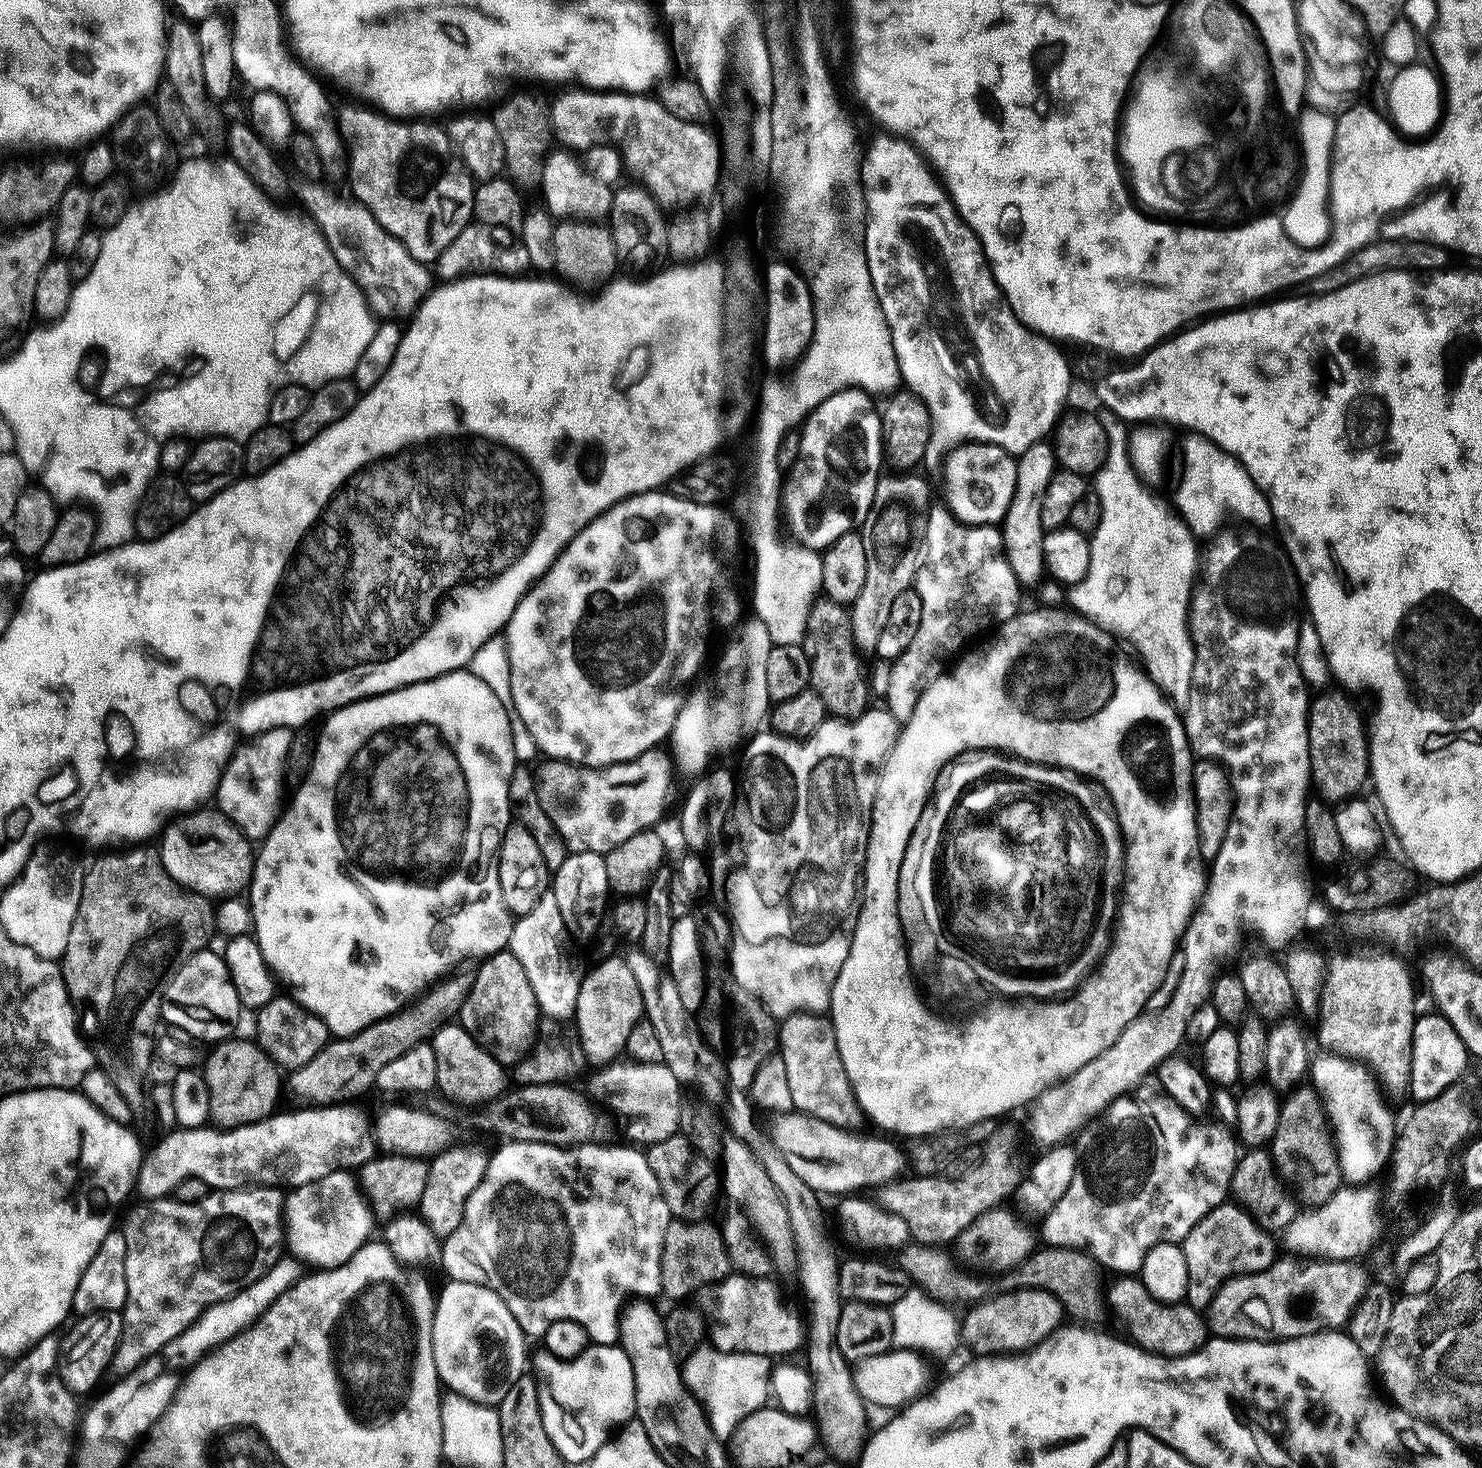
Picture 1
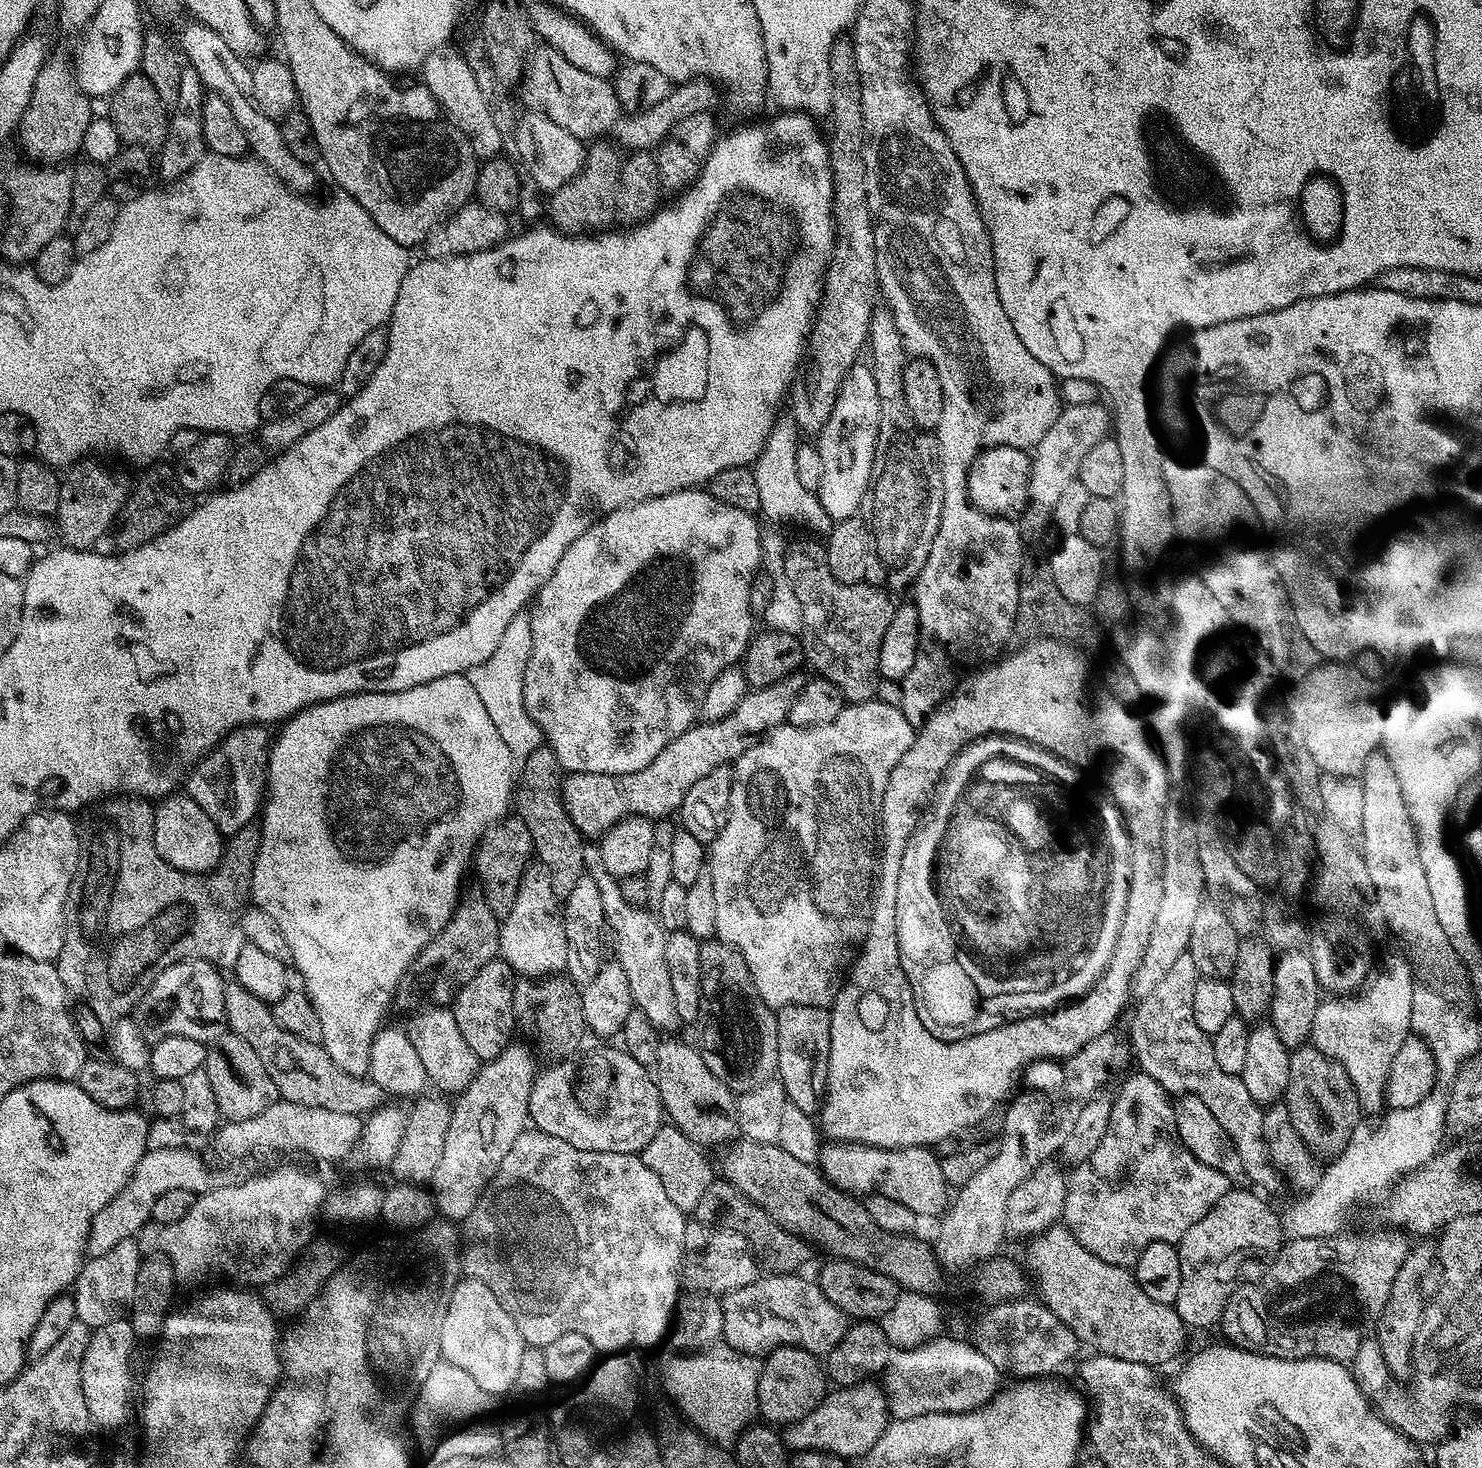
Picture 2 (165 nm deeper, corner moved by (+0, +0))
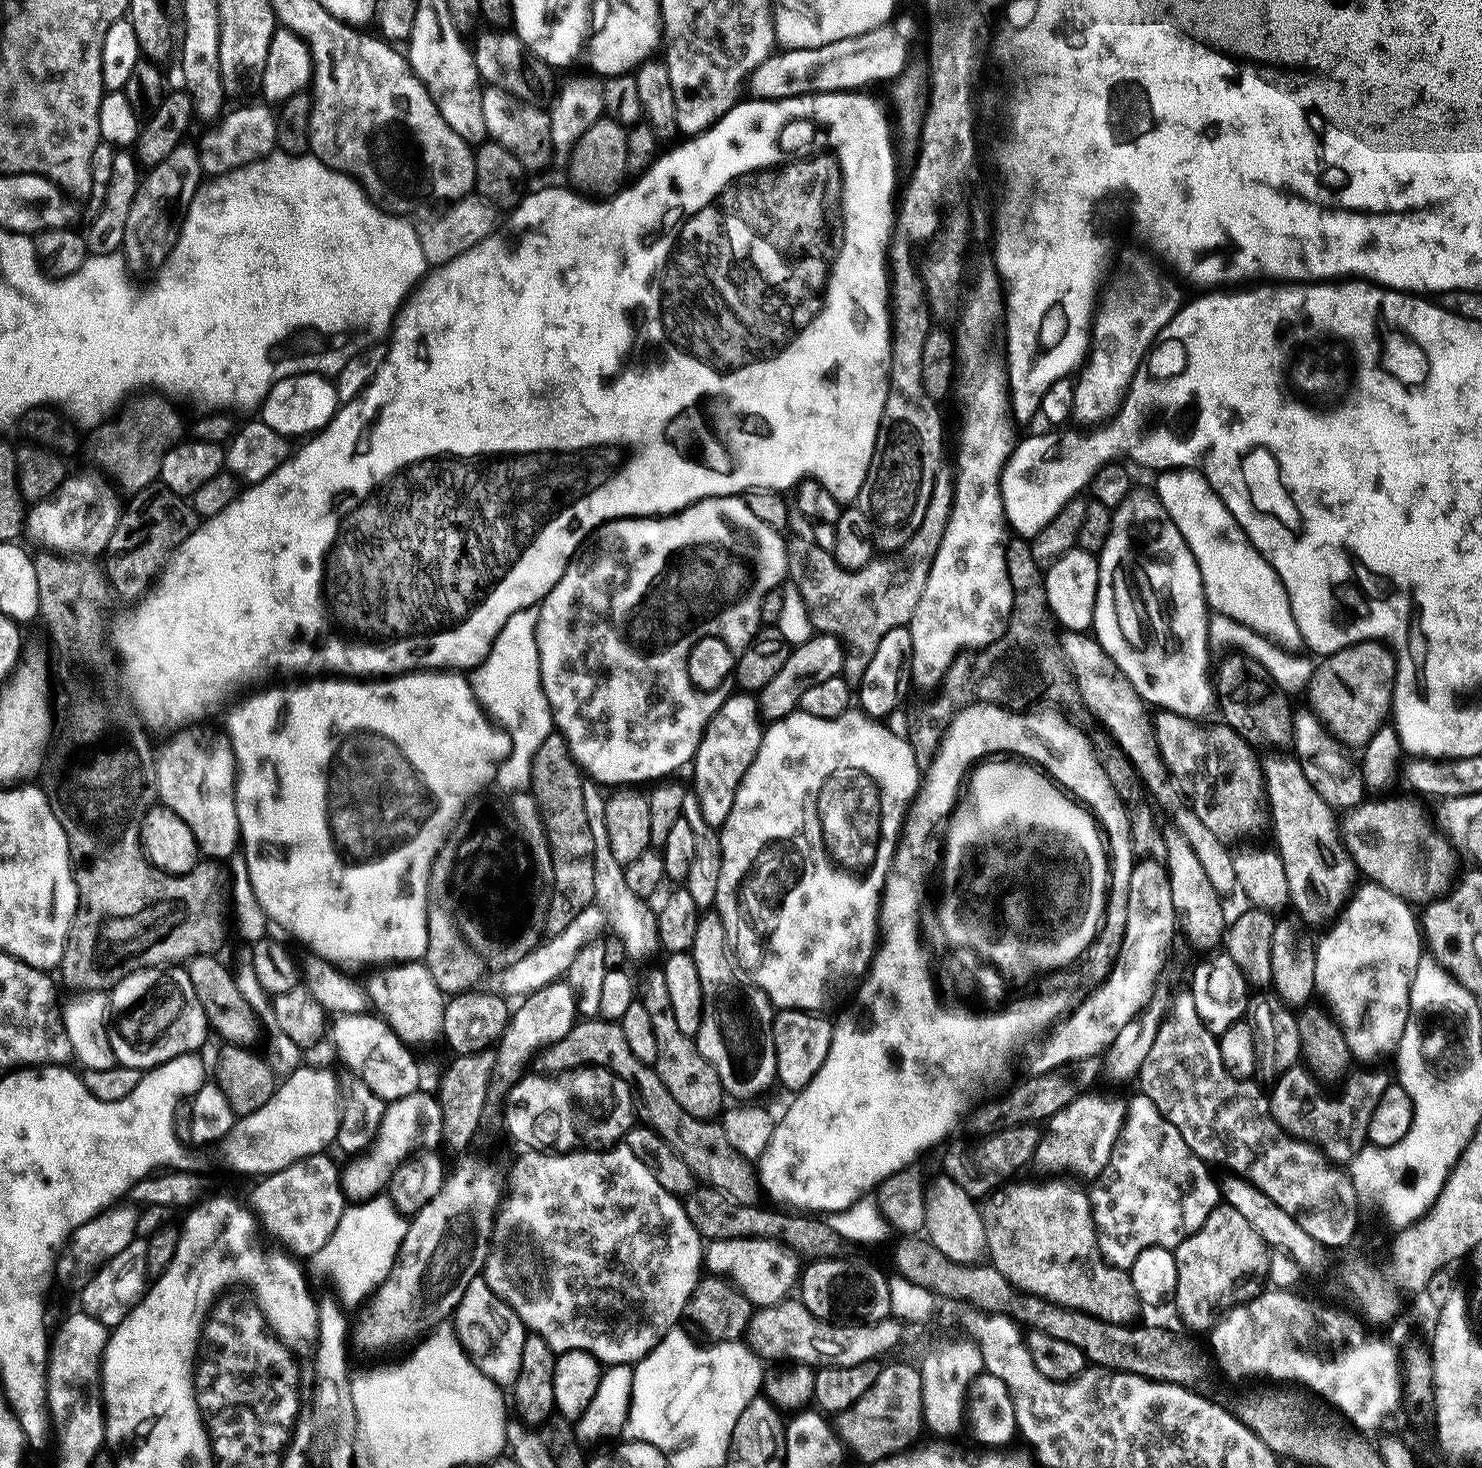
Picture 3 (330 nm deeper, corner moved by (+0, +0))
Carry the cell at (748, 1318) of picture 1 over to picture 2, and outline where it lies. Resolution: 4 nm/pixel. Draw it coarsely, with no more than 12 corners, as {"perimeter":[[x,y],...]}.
{"perimeter":[[815,1279],[723,1293],[723,1343],[757,1358],[834,1350],[850,1317]]}

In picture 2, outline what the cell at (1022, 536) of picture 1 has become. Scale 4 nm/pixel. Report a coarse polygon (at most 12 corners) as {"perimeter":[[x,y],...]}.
{"perimeter":[[1067,405],[1030,456],[1025,537],[1049,531],[1109,409]]}

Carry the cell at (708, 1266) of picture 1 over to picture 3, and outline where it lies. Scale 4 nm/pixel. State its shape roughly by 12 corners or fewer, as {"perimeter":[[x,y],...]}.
{"perimeter":[[709,1240],[702,1264],[753,1306],[797,1287],[796,1253],[775,1240]]}

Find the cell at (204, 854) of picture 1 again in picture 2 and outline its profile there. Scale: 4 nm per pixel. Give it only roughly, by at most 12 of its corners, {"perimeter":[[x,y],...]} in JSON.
{"perimeter":[[187,794],[155,805],[158,854],[211,872],[225,837]]}

